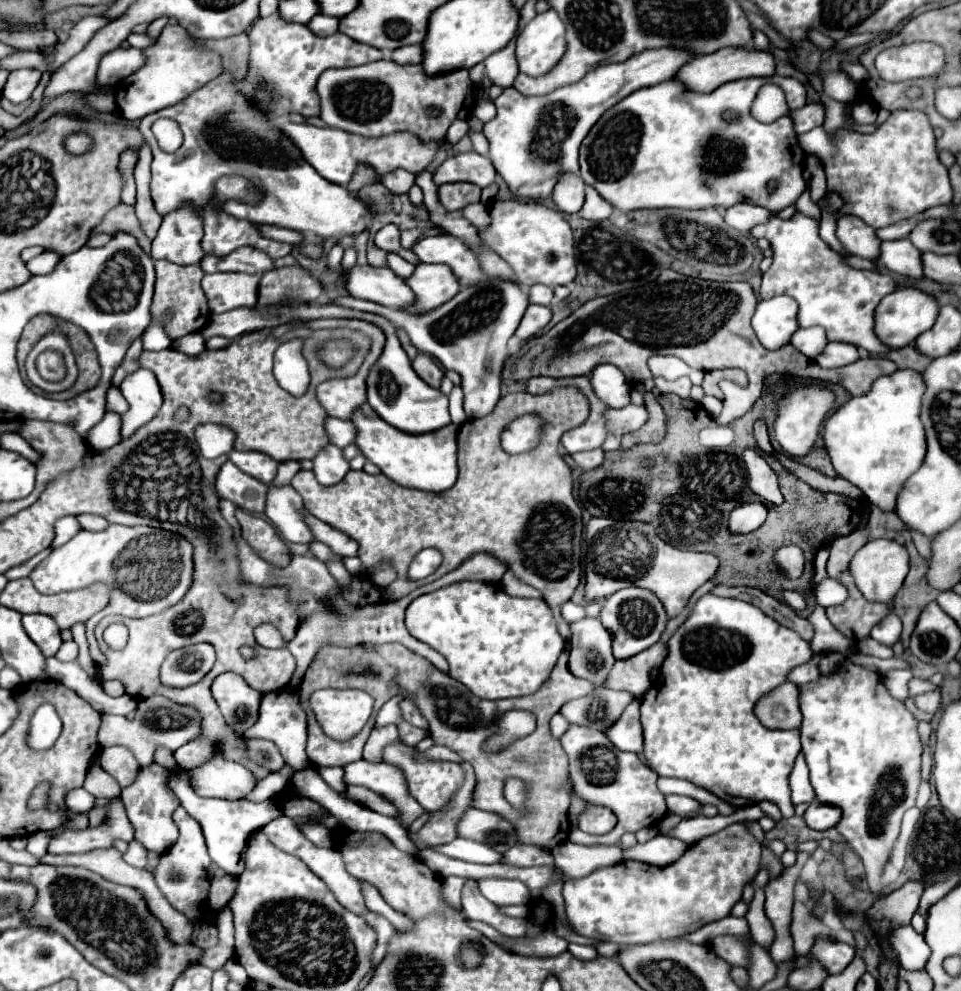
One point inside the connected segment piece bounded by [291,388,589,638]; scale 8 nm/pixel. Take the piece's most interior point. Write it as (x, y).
(518, 507)

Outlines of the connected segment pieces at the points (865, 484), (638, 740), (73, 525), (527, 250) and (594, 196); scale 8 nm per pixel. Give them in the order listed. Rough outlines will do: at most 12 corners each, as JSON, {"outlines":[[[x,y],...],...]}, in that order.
{"outlines":[[[879,376],[823,424],[835,472],[895,510],[923,464],[923,380]],[[637,702],[605,730],[607,738],[625,752],[641,754],[643,732]],[[75,516],[59,518],[51,548],[63,546],[81,526]],[[493,200],[481,240],[521,284],[575,278],[561,212]],[[587,186],[581,218],[591,222],[607,220],[613,206]]]}

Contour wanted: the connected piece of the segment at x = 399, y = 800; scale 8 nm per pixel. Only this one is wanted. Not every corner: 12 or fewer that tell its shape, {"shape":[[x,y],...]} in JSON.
{"shape":[[385,762],[347,764],[345,784],[361,784],[401,810],[405,828],[423,814],[403,773]]}

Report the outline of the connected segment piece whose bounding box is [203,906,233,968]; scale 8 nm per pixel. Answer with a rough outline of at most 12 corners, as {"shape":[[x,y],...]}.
{"shape":[[221,908],[219,944],[207,949],[203,964],[219,968],[233,958],[233,914]]}

